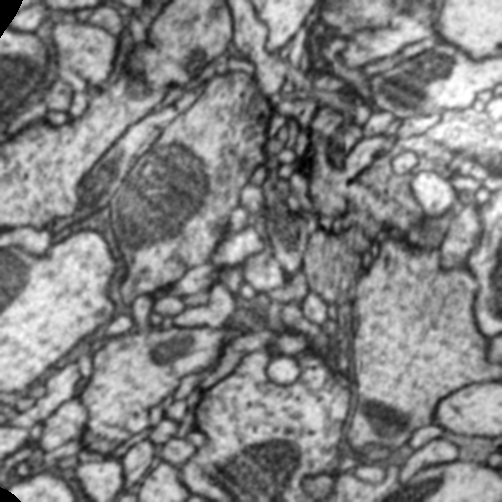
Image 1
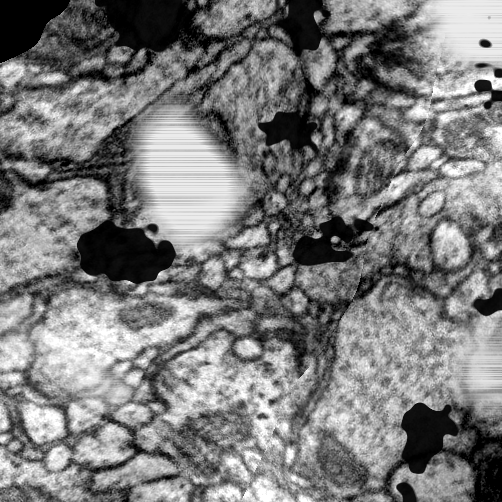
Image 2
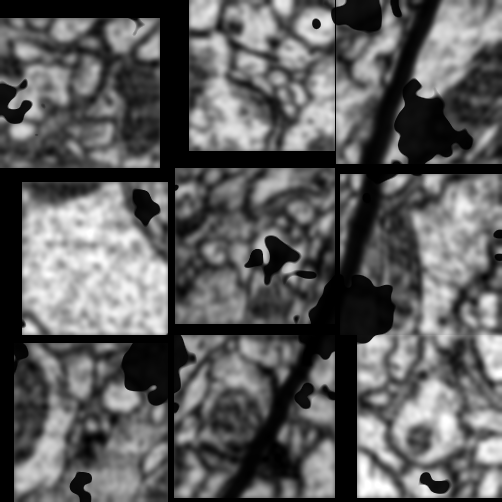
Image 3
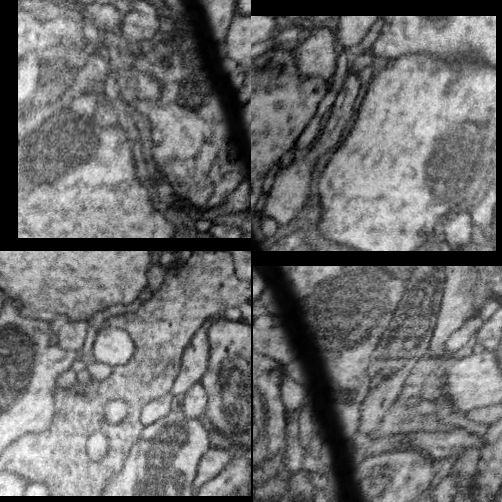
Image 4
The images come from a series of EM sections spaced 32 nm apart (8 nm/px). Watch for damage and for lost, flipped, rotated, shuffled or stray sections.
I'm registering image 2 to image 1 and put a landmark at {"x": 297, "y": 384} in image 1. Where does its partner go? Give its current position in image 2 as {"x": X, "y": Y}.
{"x": 259, "y": 363}

